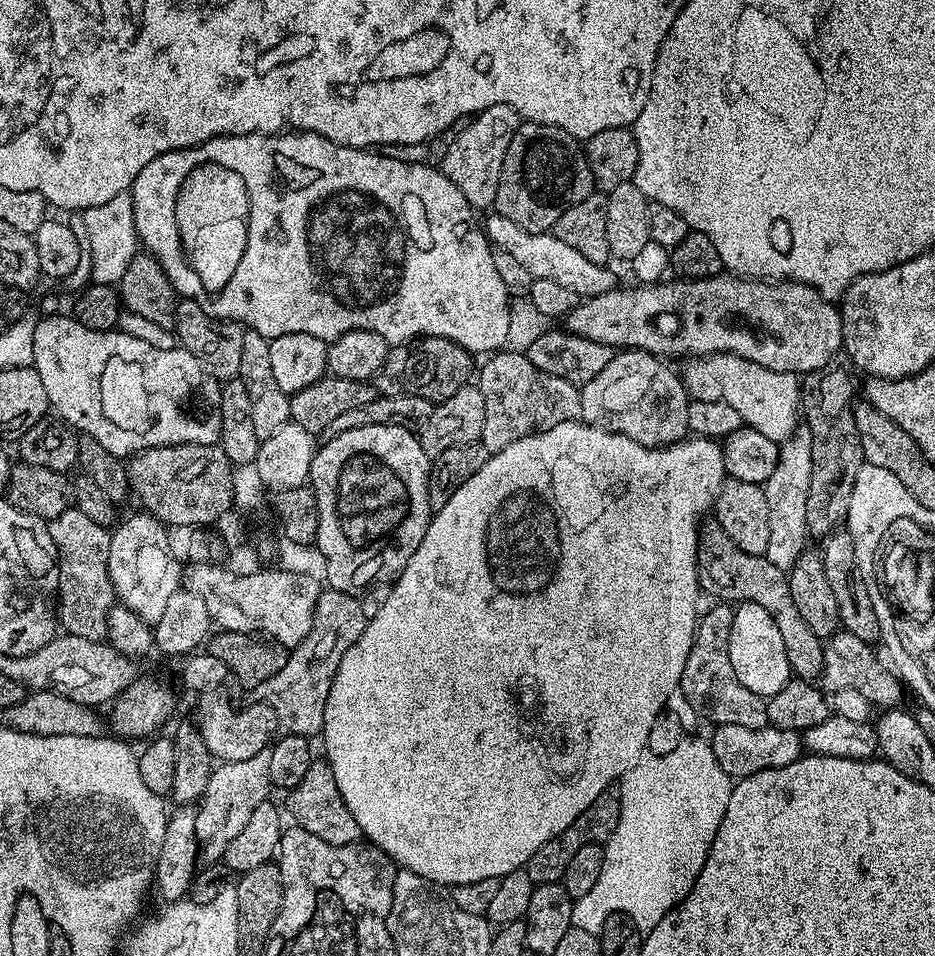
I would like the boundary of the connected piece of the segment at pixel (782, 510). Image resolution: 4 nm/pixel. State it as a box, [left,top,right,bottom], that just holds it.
[762,426,814,570]

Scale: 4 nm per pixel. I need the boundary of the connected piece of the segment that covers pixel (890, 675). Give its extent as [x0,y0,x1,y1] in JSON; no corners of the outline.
[819,630,906,710]

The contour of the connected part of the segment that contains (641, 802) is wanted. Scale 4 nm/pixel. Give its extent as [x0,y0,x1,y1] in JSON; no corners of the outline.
[573,739,734,934]

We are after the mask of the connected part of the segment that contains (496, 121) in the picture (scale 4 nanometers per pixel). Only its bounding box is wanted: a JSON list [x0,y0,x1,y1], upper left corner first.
[442,104,522,209]

